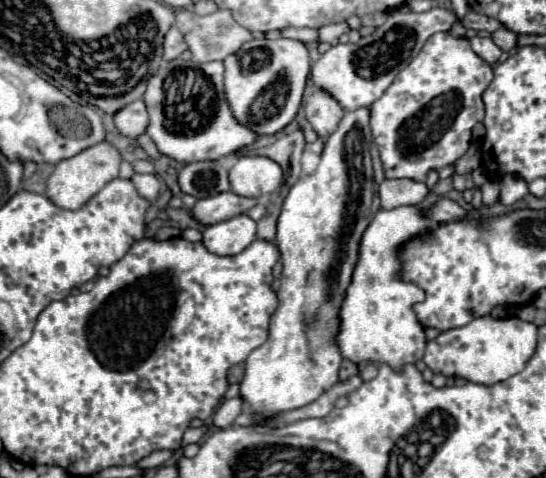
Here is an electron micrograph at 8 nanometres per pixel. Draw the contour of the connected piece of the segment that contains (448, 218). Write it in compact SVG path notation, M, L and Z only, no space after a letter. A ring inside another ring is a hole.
M440 198L440 202L430 212L430 220L442 222L442 224L448 224L454 220L468 220L468 218L470 218L470 212L458 206L456 202L452 202L450 198Z

